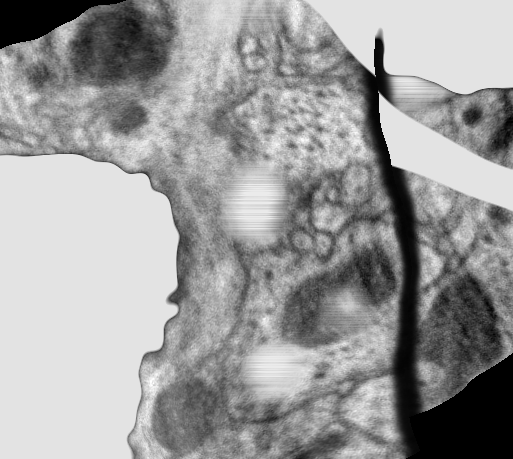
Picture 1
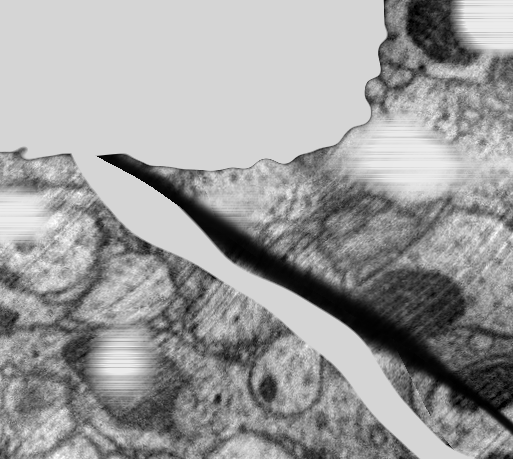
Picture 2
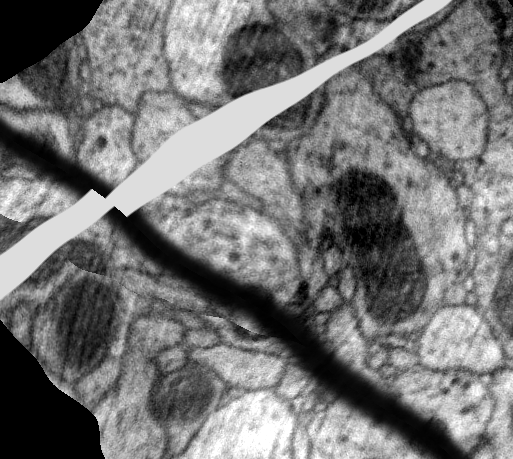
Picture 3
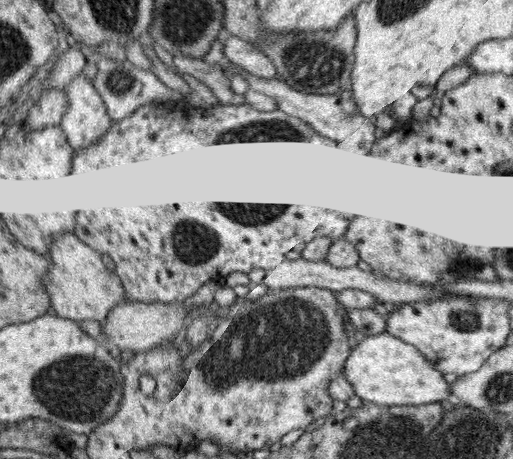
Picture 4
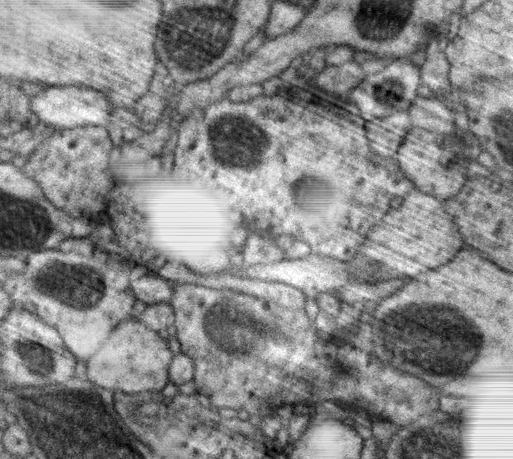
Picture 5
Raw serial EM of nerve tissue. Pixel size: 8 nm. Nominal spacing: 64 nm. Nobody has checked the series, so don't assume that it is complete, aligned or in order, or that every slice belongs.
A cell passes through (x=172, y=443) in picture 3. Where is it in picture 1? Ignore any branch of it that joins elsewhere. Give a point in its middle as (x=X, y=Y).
(x=258, y=20)

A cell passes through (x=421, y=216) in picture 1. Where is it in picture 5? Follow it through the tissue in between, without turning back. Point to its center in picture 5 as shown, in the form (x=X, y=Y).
(x=83, y=301)

